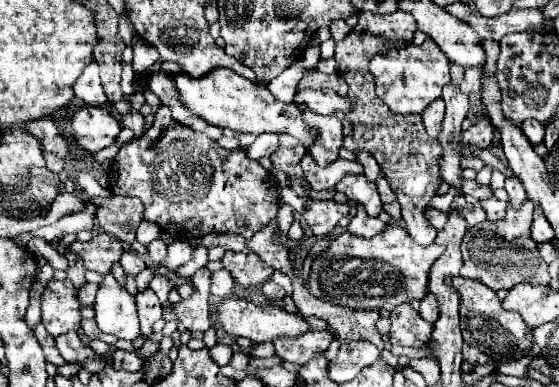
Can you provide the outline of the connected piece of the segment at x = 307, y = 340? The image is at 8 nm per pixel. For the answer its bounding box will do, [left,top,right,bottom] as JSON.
[275,331,335,365]

